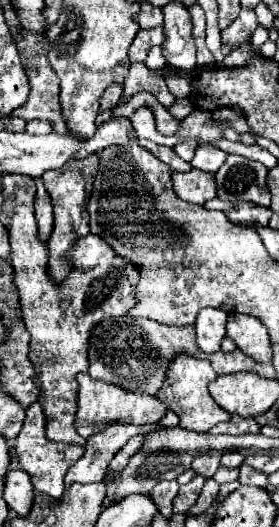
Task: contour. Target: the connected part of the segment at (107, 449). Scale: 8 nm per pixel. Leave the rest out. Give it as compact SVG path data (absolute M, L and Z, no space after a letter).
M106 424L104 430L96 432L86 440L84 456L68 470L66 484L72 482L102 482L110 460L116 452L136 434L148 434L160 428L160 424Z

